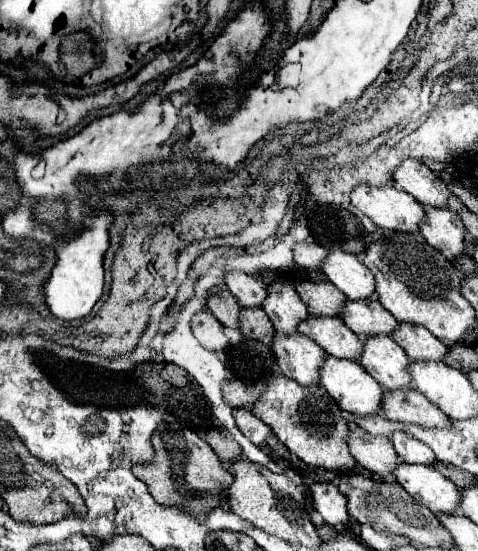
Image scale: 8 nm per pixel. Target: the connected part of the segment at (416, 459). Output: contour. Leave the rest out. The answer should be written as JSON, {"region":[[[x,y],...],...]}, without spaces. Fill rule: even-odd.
{"region":[[[401,431],[393,433],[391,443],[393,443],[395,451],[399,453],[399,457],[409,465],[427,465],[429,467],[429,465],[435,465],[435,461],[437,461],[433,451],[425,443],[409,437],[407,433],[401,433]]]}

